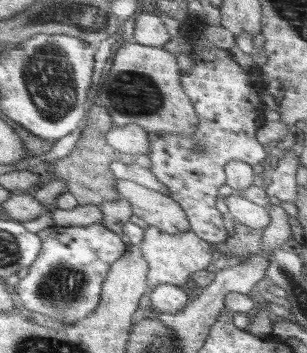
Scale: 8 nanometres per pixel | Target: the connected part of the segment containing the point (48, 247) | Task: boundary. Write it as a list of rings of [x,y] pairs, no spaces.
[[[103,224],[88,226],[50,226],[37,233],[42,248],[29,273],[17,283],[21,310],[25,314],[39,313],[59,320],[59,326],[85,320],[102,302],[102,285],[109,275],[111,264],[125,255],[129,248],[122,235]]]

